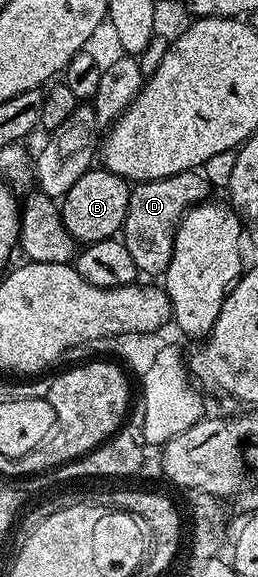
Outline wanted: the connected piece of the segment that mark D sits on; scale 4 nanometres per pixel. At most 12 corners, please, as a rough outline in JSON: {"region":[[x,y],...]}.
{"region":[[198,170],[136,182],[121,239],[140,274],[164,274]]}

